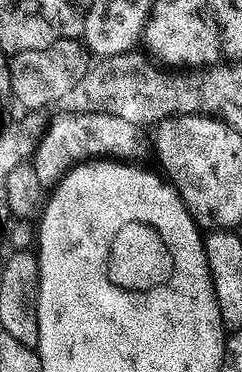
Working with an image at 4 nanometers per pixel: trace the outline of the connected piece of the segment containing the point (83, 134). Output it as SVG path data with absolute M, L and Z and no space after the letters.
M62 110L49 123L45 132L40 132L31 152L35 177L43 185L56 184L57 180L79 163L98 157L133 157L141 147L138 124L123 121L123 117L111 117L111 113L79 113Z

